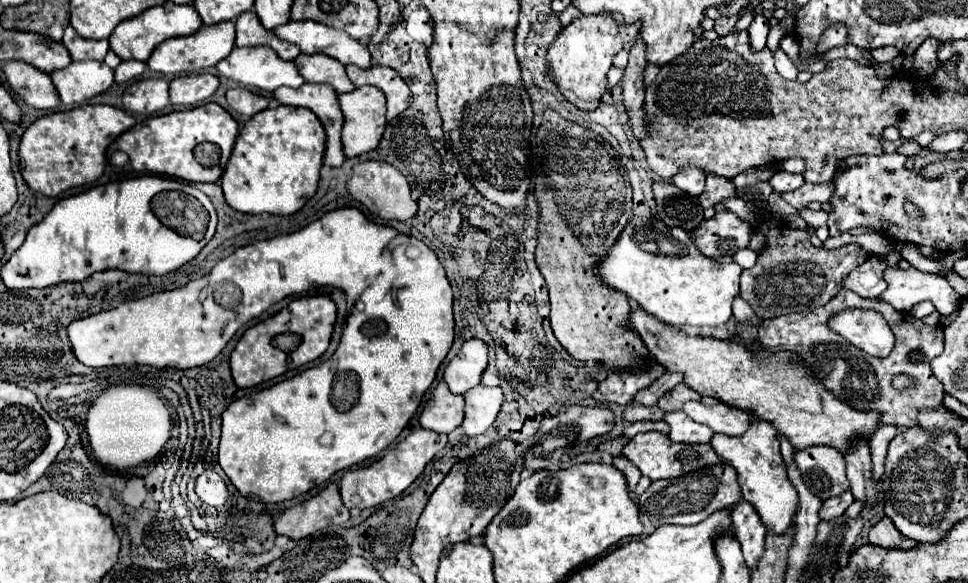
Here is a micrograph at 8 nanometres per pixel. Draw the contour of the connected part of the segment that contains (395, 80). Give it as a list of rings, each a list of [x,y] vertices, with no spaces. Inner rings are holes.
[[[346,65],[350,81],[360,87],[360,85],[374,85],[386,93],[388,99],[388,113],[386,119],[394,119],[400,115],[412,101],[410,89],[404,83],[404,79],[390,67],[386,65],[372,65],[370,69],[360,69],[356,65]]]

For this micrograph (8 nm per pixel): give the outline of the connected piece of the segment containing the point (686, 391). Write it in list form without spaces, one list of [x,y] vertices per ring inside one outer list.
[[[680,383],[676,389],[668,391],[664,397],[660,397],[656,405],[658,405],[662,411],[676,411],[676,409],[682,409],[682,405],[684,405],[686,401],[700,401],[700,393],[692,391],[692,389],[686,387],[684,383]]]

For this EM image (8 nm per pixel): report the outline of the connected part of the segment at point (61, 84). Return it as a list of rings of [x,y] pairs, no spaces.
[[[76,63],[52,73],[54,87],[64,105],[80,105],[100,93],[104,93],[114,83],[114,71],[106,63]]]

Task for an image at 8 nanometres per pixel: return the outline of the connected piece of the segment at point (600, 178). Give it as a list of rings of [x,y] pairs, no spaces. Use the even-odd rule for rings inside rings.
[[[552,109],[544,111],[544,123],[536,131],[534,139],[534,197],[540,205],[536,263],[550,291],[552,331],[574,359],[598,361],[608,373],[642,373],[650,367],[652,357],[640,337],[626,327],[628,313],[632,311],[628,297],[602,283],[602,279],[596,275],[596,267],[612,251],[616,239],[628,223],[628,215],[632,213],[632,187],[624,165],[620,165],[620,161],[616,159],[612,145],[608,145],[598,133],[576,123],[568,123]],[[554,165],[560,165],[564,175],[556,175],[552,171]]]

